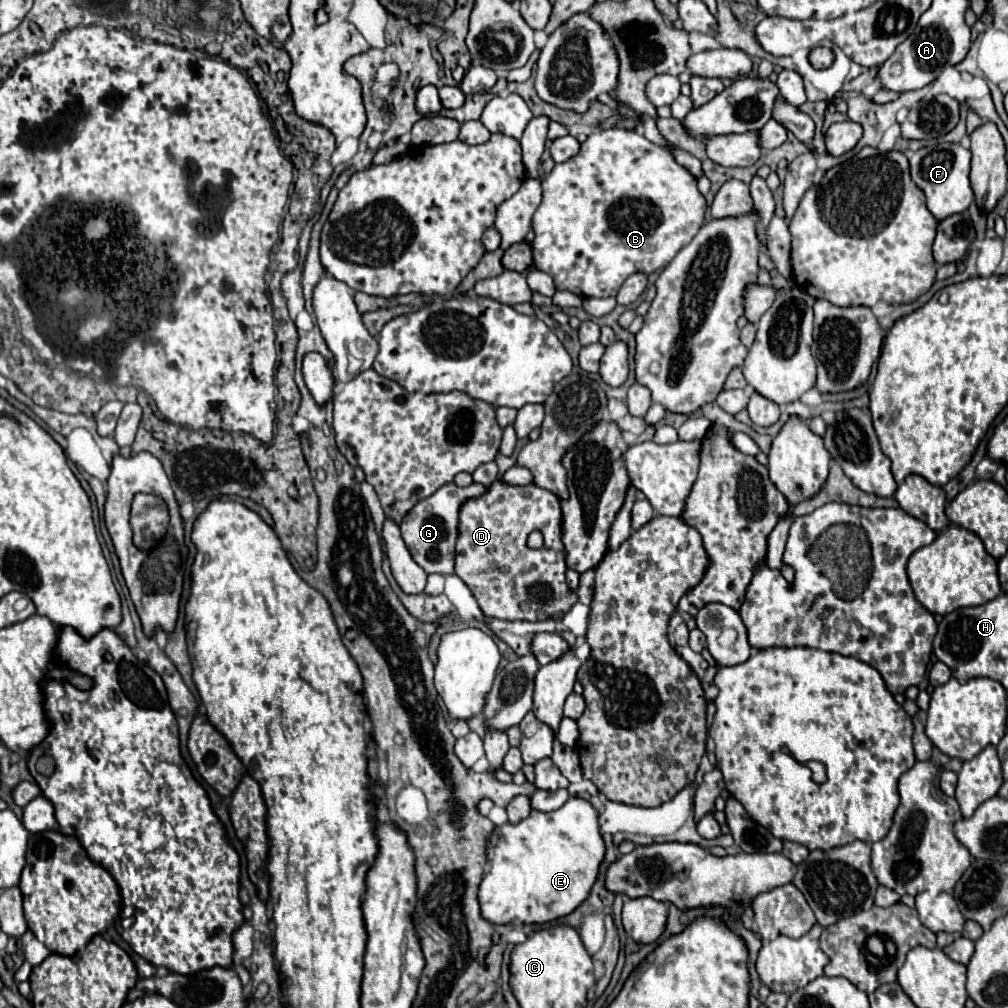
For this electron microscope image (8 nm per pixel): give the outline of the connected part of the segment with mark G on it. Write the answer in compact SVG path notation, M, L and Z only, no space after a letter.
M447 483L435 491L435 495L421 499L411 507L411 511L401 521L403 541L413 557L413 561L423 567L425 573L453 573L455 565L455 541L457 541L457 525L459 525L459 509L467 499L481 497L487 491L481 483L471 483L467 487L457 487L455 483Z

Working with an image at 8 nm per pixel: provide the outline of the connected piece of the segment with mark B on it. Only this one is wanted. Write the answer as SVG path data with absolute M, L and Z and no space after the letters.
M599 129L581 143L575 157L555 165L543 179L543 201L533 215L533 263L553 277L557 289L583 297L611 297L629 275L663 269L697 235L705 209L707 201L697 189L697 179L675 161L673 153L635 131Z

